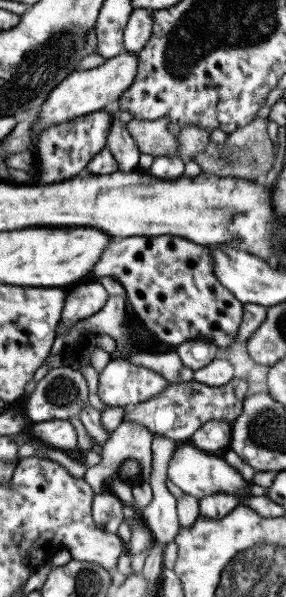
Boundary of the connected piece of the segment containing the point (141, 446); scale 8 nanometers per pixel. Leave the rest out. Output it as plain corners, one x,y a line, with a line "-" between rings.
122,421
110,433
109,439
101,444
101,461
83,474
82,479
89,484
93,494
104,489
108,477
114,474
119,464
137,460
147,472
151,463
152,436
141,424

